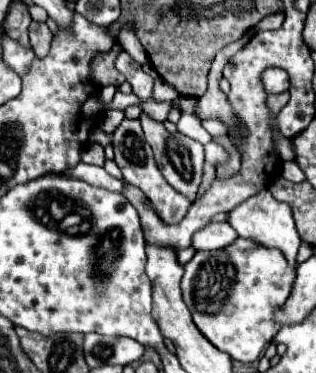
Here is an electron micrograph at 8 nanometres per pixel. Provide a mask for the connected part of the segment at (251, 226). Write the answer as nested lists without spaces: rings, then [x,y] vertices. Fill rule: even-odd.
[[[264,188],[262,192],[254,194],[252,198],[248,198],[246,202],[242,202],[240,206],[236,206],[232,212],[230,212],[230,218],[228,222],[232,224],[232,228],[242,236],[242,238],[250,238],[266,248],[278,248],[290,266],[296,266],[296,256],[298,256],[298,248],[300,248],[300,236],[296,232],[296,226],[294,226],[294,218],[292,218],[292,210],[288,204],[284,202],[278,202],[268,188]]]

